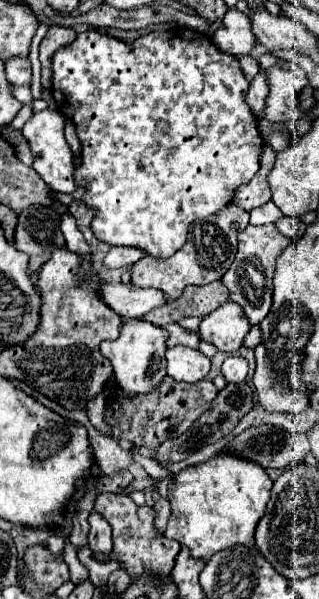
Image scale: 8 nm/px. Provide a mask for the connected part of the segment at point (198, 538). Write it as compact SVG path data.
M221 452L205 462L187 466L167 486L171 518L165 536L187 546L193 558L205 560L227 546L253 546L255 526L265 514L271 486L273 480L263 466L231 452Z

